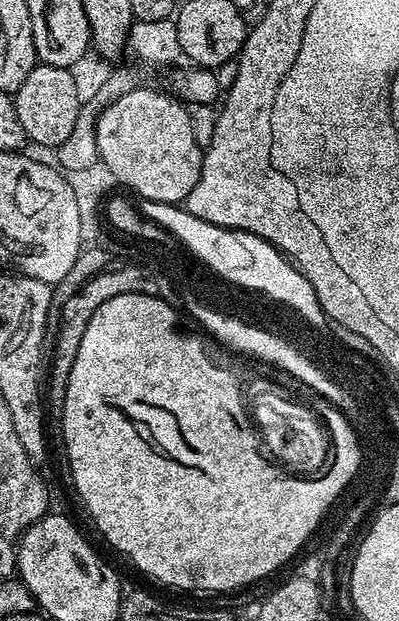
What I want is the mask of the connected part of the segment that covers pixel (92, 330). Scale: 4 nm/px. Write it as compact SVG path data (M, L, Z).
M124 294L123 296L115 296L115 300L107 300L107 304L103 304L95 311L95 316L91 316L91 324L87 324L87 332L83 332L83 341L79 344L79 353L75 355L75 365L71 367L71 376L67 380L67 392L65 393L65 403L63 404L63 416L60 424L63 428L63 440L65 441L64 461L69 461L69 474L73 477L73 486L77 489L77 494L81 497L81 502L85 505L87 513L93 517L93 522L97 525L97 530L118 550L121 554L126 554L139 569L145 574L150 574L157 582L166 582L169 586L178 586L181 590L237 590L240 586L249 586L252 582L257 582L260 578L265 578L268 574L273 574L280 568L284 562L289 562L301 550L301 545L308 540L313 534L313 529L321 522L321 517L328 512L333 506L333 501L344 492L350 489L352 476L354 471L363 462L360 452L360 444L357 441L357 433L353 427L349 425L348 418L341 416L336 419L336 427L333 434L337 435L337 458L336 465L332 466L328 477L323 477L319 482L289 482L289 478L277 478L277 474L273 474L273 470L269 470L269 466L265 466L265 462L261 462L261 458L257 458L257 445L253 442L253 430L250 429L248 422L245 422L245 414L241 414L241 406L237 399L237 387L233 385L233 378L222 373L222 369L213 367L207 360L207 354L201 354L201 344L194 341L188 341L177 334L174 334L175 328L179 321L179 315L168 306L157 294Z

